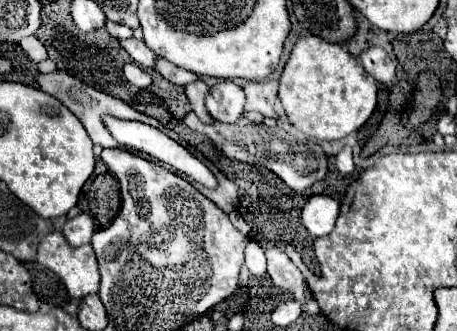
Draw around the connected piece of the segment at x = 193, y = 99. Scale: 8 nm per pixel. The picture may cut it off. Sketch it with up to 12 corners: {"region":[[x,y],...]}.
{"region":[[202,80],[186,86],[192,110],[204,124],[214,118],[204,106],[208,88]]}

